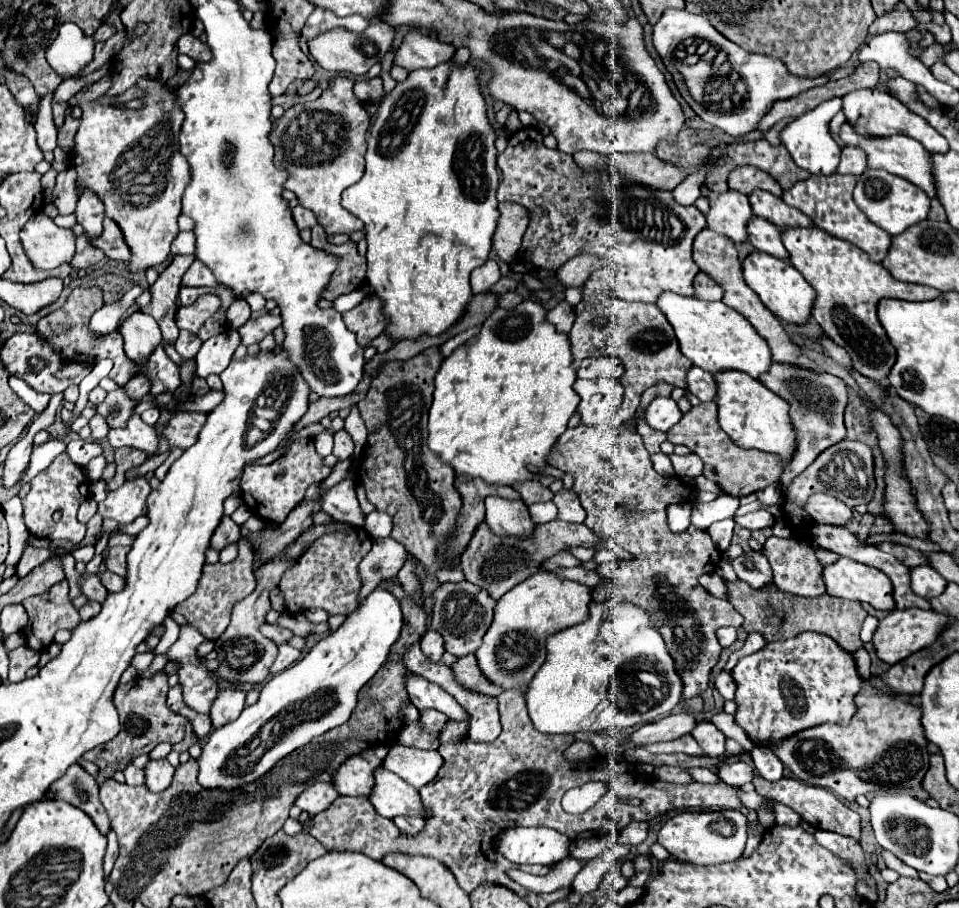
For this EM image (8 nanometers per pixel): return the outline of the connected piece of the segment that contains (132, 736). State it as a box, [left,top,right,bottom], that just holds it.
[84,671,186,785]

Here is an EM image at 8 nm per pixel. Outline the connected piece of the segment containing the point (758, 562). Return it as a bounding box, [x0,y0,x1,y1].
[732,551,774,589]

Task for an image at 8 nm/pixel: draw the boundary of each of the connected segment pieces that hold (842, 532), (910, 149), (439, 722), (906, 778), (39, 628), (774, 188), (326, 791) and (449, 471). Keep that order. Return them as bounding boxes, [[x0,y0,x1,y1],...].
[[804,523,932,609],[840,123,936,199],[420,711,446,733],[770,647,928,801],[22,579,80,651],[728,167,782,197],[296,783,340,817],[356,347,462,575]]

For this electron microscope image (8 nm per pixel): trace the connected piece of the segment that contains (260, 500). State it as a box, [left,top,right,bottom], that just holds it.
[242,439,330,524]

